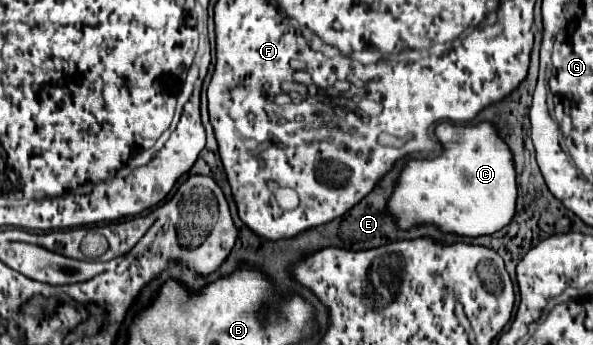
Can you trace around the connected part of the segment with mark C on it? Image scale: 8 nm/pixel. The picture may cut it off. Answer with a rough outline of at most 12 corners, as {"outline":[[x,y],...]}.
{"outline":[[489,122],[437,126],[443,154],[409,160],[399,228],[493,234],[515,214],[507,144]]}

